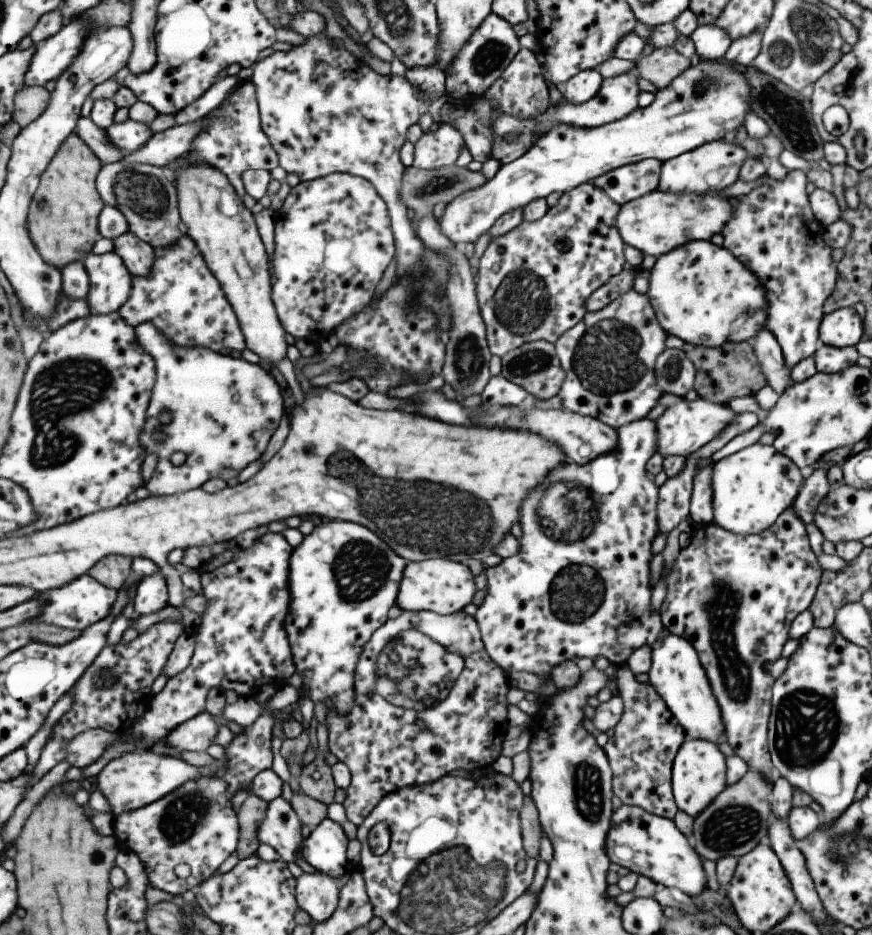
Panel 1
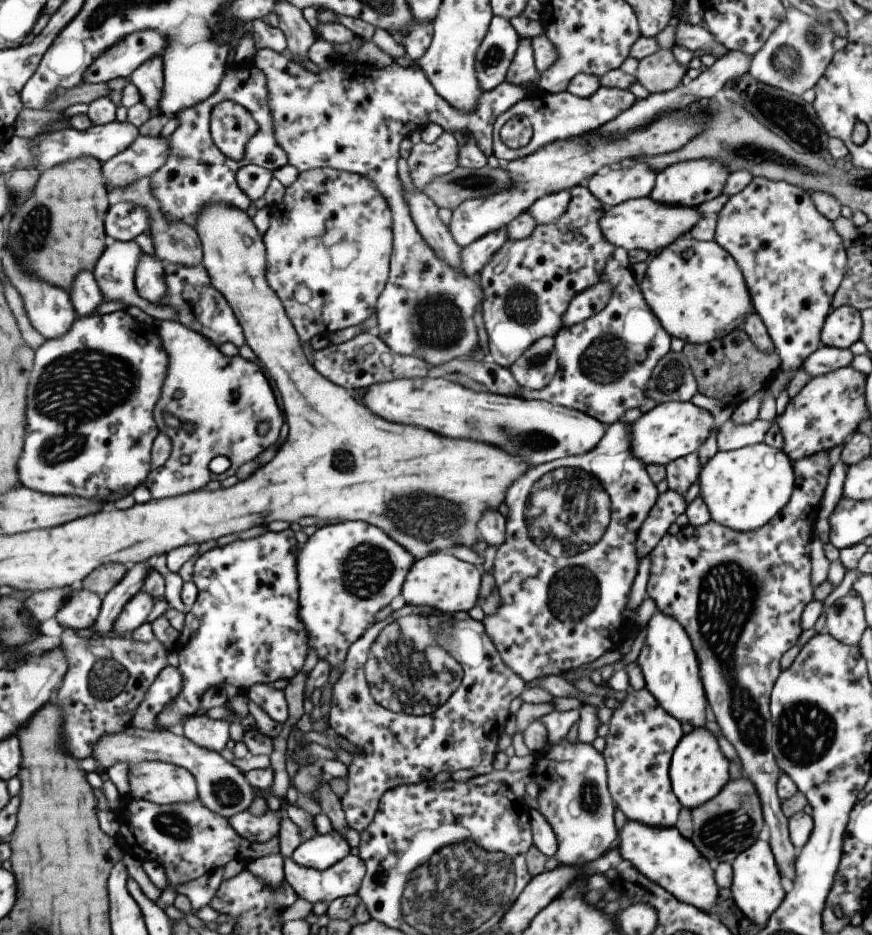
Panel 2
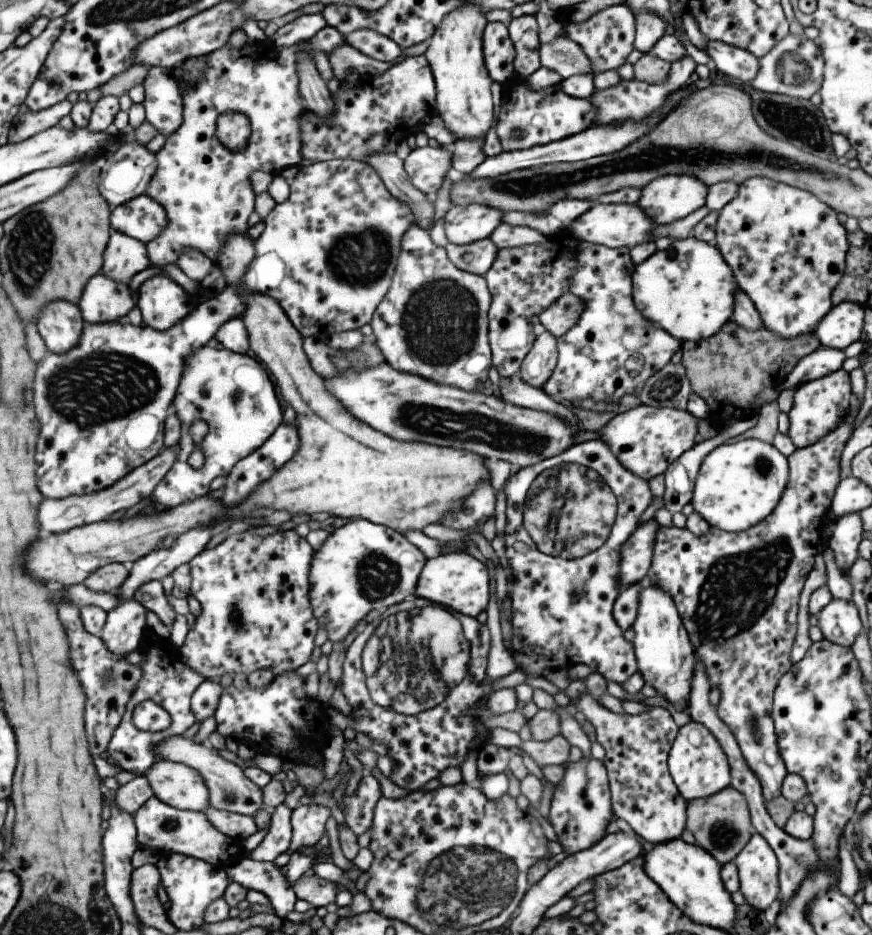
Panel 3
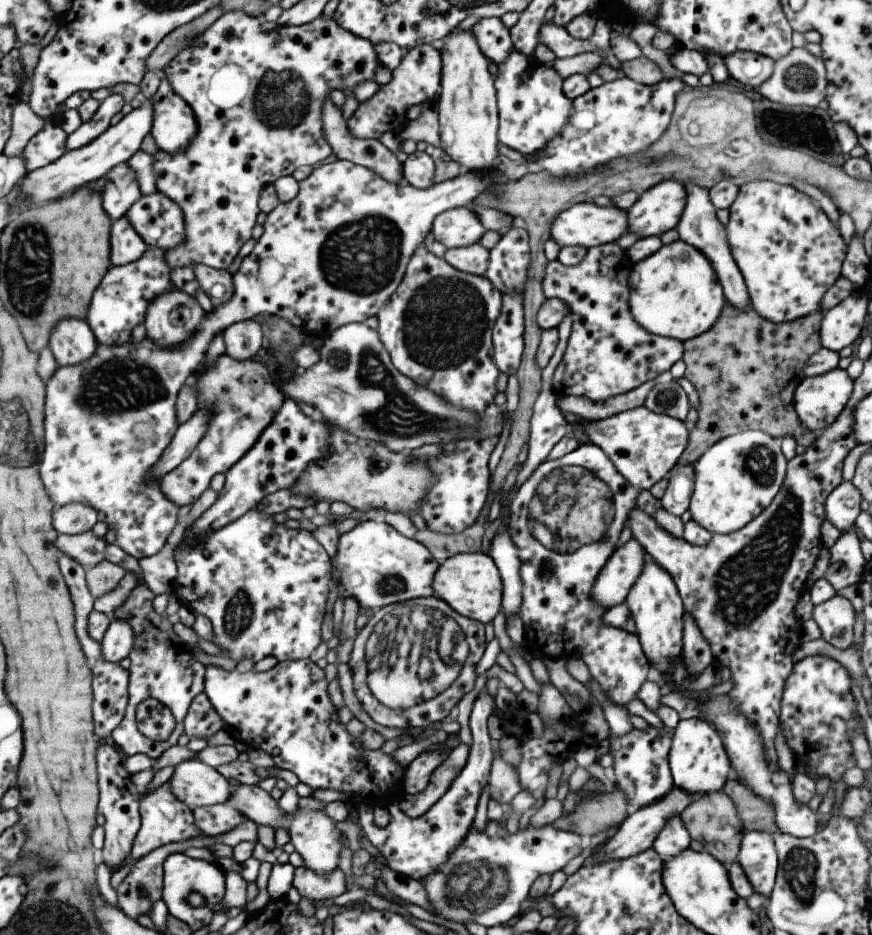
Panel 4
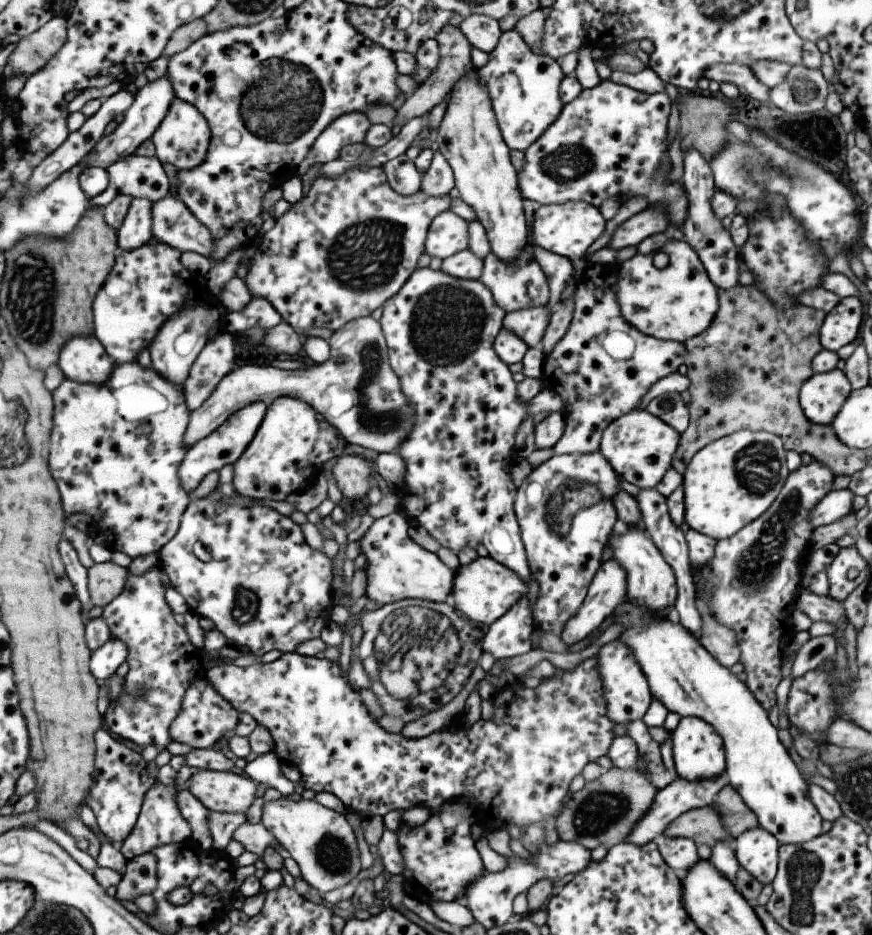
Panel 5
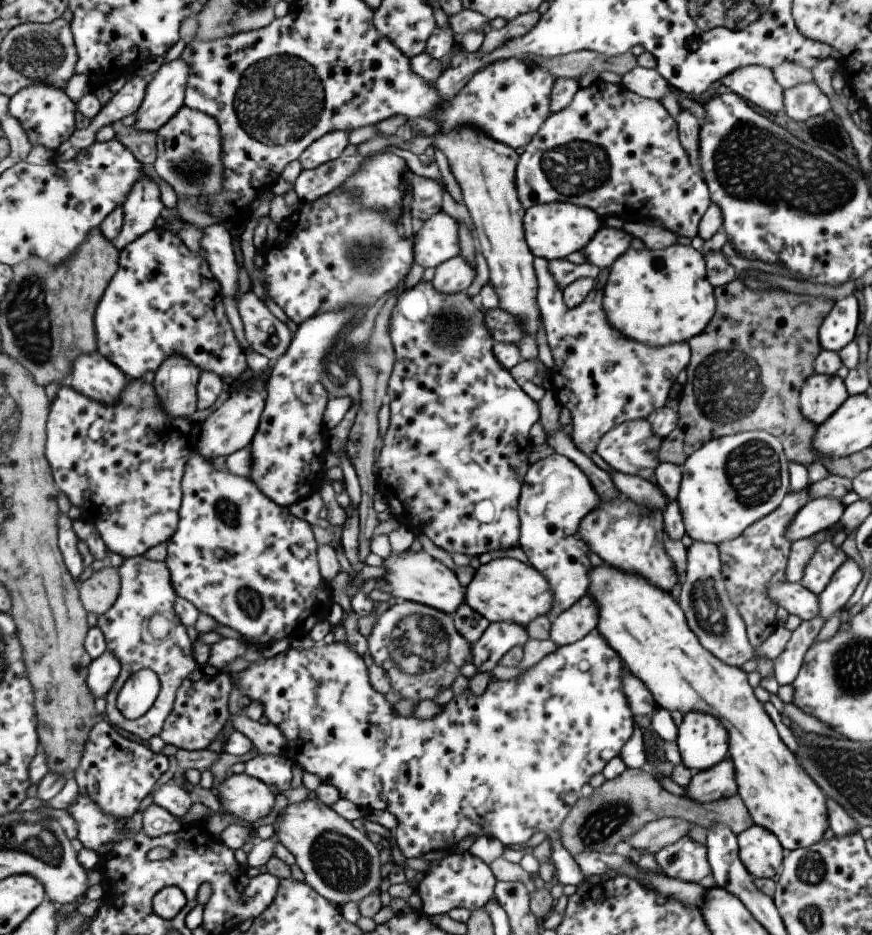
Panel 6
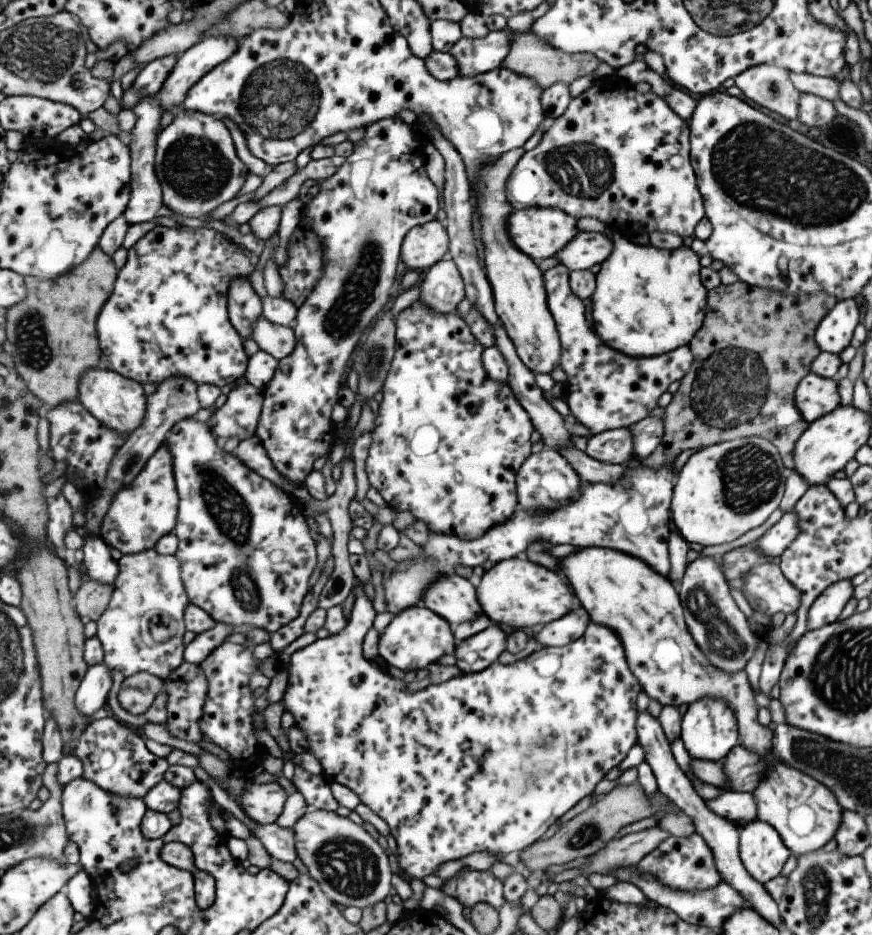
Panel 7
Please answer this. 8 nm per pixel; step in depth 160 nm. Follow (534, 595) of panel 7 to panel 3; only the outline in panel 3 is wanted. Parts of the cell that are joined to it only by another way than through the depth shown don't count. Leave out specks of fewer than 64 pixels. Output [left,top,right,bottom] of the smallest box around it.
[414,552,489,617]

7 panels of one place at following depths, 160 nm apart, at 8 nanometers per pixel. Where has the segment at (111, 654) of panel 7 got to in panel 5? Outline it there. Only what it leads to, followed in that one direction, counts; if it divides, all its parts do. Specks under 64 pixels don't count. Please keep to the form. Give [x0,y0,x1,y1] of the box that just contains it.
[101,568,204,748]

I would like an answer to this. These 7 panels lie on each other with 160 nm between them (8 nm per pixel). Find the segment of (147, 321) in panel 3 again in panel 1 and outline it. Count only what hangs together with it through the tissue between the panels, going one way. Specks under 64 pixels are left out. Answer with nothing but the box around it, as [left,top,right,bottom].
[112,231,153,276]

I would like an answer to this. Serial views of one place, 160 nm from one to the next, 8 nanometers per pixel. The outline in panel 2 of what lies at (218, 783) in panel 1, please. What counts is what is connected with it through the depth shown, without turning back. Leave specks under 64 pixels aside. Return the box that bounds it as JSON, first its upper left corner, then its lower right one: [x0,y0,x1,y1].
[117,684,288,909]

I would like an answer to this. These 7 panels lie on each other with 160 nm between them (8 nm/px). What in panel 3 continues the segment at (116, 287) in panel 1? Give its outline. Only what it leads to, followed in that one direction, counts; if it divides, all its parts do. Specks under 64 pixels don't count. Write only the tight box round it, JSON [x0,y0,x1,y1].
[101,231,150,284]

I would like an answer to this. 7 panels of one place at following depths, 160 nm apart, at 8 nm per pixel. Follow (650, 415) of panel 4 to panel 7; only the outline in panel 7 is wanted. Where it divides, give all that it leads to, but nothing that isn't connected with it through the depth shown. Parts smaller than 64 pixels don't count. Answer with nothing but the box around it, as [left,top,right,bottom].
[586,428,636,464]

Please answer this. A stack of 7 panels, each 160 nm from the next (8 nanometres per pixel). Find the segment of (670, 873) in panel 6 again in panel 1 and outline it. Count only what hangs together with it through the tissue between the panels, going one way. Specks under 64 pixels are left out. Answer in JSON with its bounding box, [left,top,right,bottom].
[602,664,687,820]

